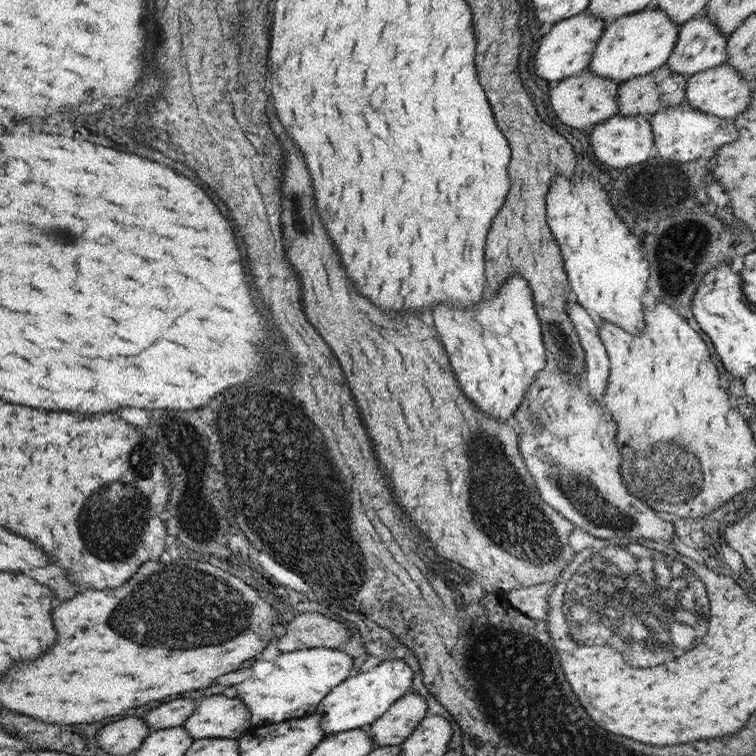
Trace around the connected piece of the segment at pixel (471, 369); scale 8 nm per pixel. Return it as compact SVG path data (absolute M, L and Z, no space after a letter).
M519 273L509 275L494 293L485 289L484 294L484 299L471 307L455 308L447 304L437 304L433 308L431 320L435 324L435 330L439 332L439 340L446 350L445 354L449 356L451 370L465 396L482 413L506 422L509 416L512 417L512 412L535 378L535 373L547 366L547 352L542 343L540 322L533 308L531 289Z

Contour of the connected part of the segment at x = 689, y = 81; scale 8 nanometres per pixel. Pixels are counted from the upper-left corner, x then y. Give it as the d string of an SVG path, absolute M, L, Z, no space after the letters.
M723 62L713 68L696 72L686 79L684 102L708 115L733 120L749 104L752 85L753 83L747 82L736 68Z

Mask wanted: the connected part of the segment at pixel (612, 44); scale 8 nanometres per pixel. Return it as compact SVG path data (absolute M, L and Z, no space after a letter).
M650 7L606 22L586 70L618 83L651 72L666 64L677 40L678 27L663 11Z

